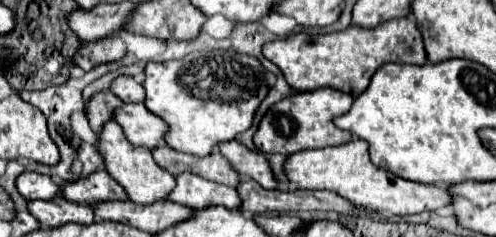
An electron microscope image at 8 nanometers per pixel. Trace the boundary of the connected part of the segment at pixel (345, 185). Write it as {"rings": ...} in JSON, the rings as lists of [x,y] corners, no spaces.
{"rings":[[[353,138],[341,146],[297,152],[287,158],[285,172],[287,178],[299,186],[299,190],[331,190],[357,206],[367,206],[383,214],[407,216],[417,212],[433,212],[451,204],[451,194],[447,188],[417,184],[409,180],[403,182],[387,170],[375,168],[369,160],[369,144],[361,138]]]}

